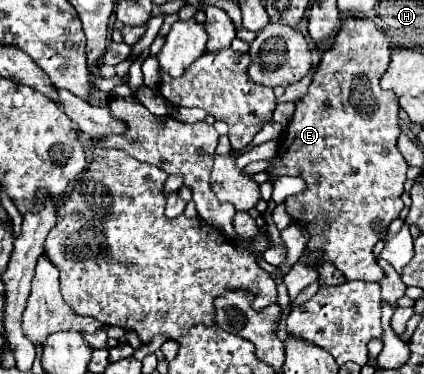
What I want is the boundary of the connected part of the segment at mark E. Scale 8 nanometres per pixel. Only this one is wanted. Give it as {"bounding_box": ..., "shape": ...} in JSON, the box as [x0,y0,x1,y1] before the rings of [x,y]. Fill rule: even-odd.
{"bounding_box":[273,18,407,282],"shape":[[[347,18],[335,36],[331,48],[323,54],[309,92],[297,100],[297,110],[293,120],[287,126],[287,136],[281,144],[279,154],[273,158],[273,180],[279,176],[301,176],[307,182],[307,190],[285,200],[287,212],[309,232],[307,250],[321,250],[323,260],[339,268],[347,280],[367,280],[377,282],[383,278],[381,266],[373,256],[373,246],[379,242],[379,234],[373,232],[371,222],[381,220],[383,226],[389,226],[403,208],[401,192],[405,184],[407,162],[397,150],[397,138],[401,134],[397,112],[399,102],[395,92],[383,90],[379,80],[389,66],[391,44],[385,32],[365,18]]]}

